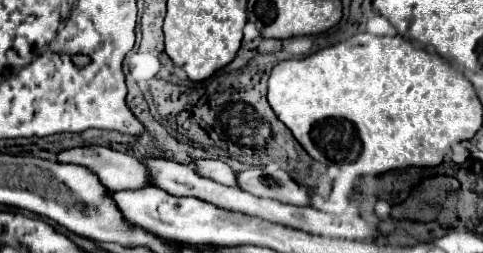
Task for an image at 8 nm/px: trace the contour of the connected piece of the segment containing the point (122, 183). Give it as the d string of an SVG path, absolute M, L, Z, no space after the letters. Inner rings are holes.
M76 147L58 155L60 163L76 163L88 167L110 191L152 187L150 167L140 159L106 149L106 147Z

